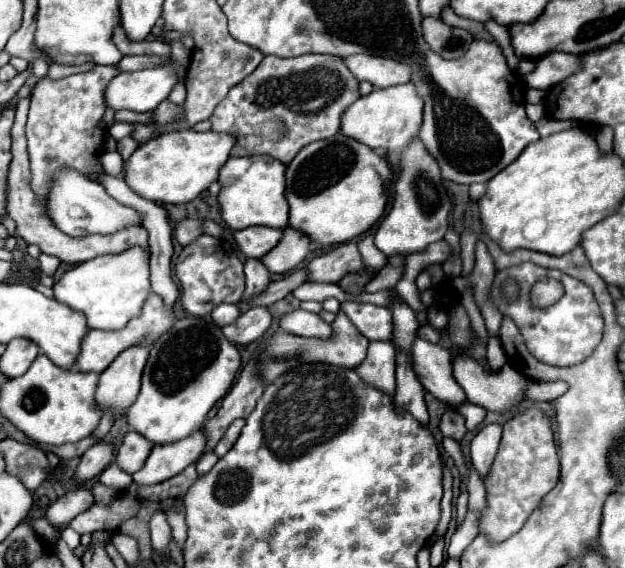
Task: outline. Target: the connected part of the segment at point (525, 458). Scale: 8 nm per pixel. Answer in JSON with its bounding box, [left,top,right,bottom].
[478,408,560,544]

